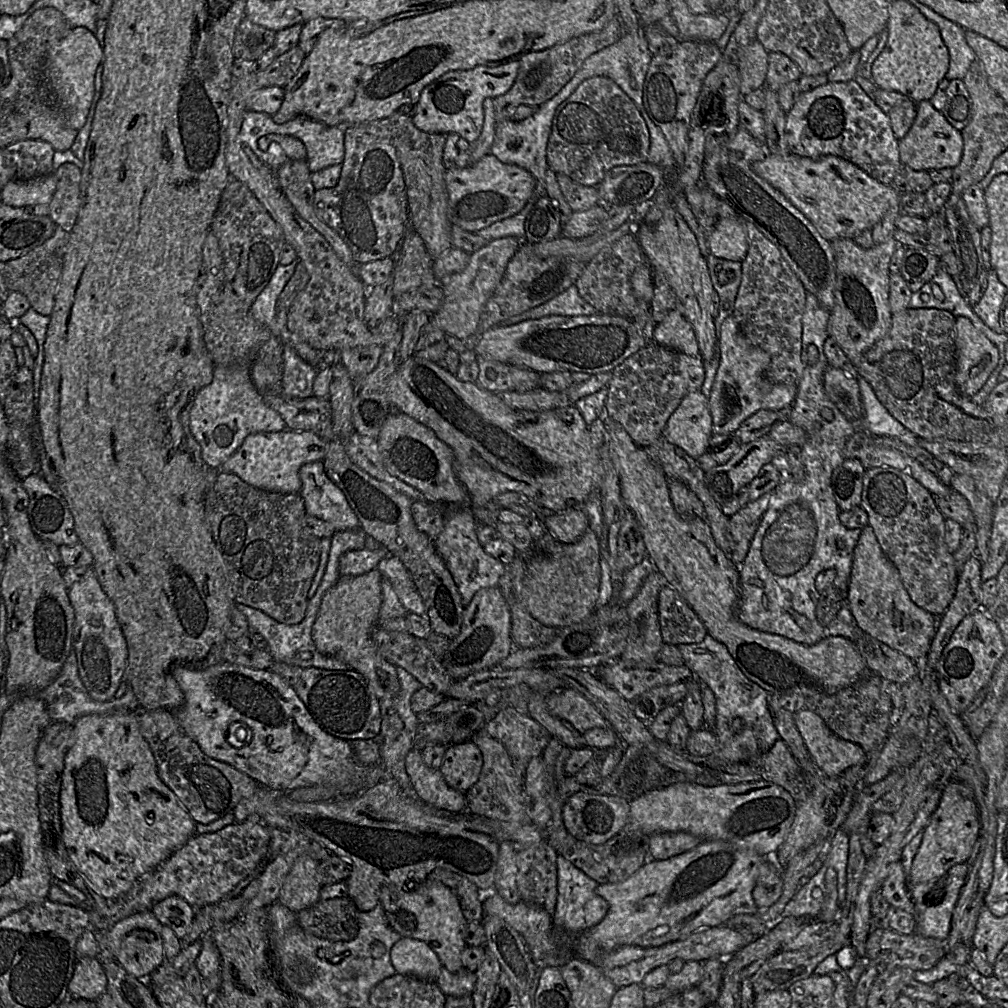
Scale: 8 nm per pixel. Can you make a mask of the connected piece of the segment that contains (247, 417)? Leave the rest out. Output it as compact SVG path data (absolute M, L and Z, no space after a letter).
M243 363L215 366L211 383L199 390L191 403L189 428L201 447L204 463L217 469L247 436L288 429L280 414L265 404L252 380L250 367Z

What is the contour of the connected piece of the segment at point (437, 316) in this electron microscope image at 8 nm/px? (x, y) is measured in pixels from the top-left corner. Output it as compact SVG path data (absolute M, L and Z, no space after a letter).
M507 236L487 242L479 250L470 253L464 270L439 282L444 291L444 298L440 308L432 314L430 322L446 334L460 339L478 337L482 333L479 331L479 322L485 304L501 281L519 246L518 239Z

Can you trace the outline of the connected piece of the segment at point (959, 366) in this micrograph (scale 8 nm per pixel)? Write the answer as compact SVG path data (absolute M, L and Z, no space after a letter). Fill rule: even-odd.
M964 316L955 323L956 372L959 391L972 397L987 381L999 362L997 347Z

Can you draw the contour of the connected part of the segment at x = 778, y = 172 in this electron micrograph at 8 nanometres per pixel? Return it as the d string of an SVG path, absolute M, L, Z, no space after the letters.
M791 153L767 154L762 161L751 165L753 172L780 191L815 226L823 238L832 242L839 238L854 239L864 230L870 230L892 208L900 206L901 194L891 185L885 185L869 176L852 162L834 155L807 158Z

